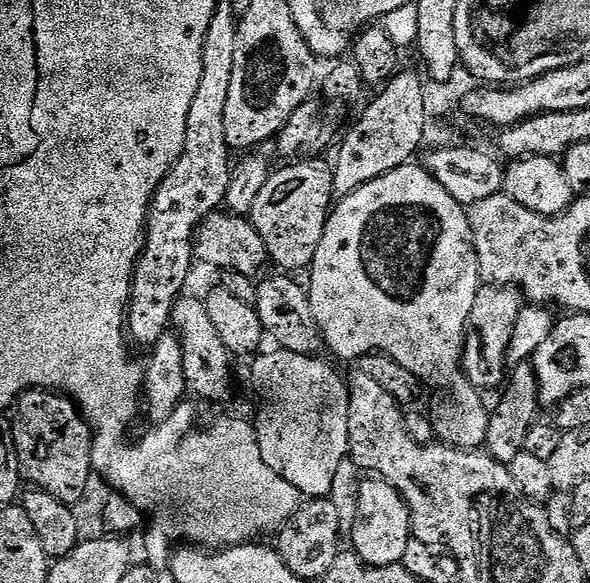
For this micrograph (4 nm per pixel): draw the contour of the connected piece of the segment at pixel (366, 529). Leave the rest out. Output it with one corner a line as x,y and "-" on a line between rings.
382,479
361,480
361,495
357,499
359,514
354,519
353,531
349,534
352,550
367,565
391,566
400,564
405,555
405,548
412,537
411,513
401,495
388,481

